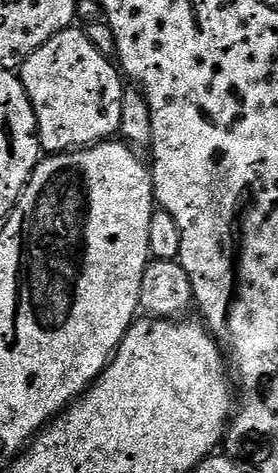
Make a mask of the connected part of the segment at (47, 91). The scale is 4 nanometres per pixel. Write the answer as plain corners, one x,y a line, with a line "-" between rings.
72,26
66,31
55,33
55,37
35,49
35,53
31,53
31,57
27,57
19,69
21,84
35,113
37,140
41,142
41,150
45,153
72,151
94,143
103,143
112,140
121,130
123,97
127,90
122,72
110,56
99,53
99,49
91,45
84,30
77,30
76,26

